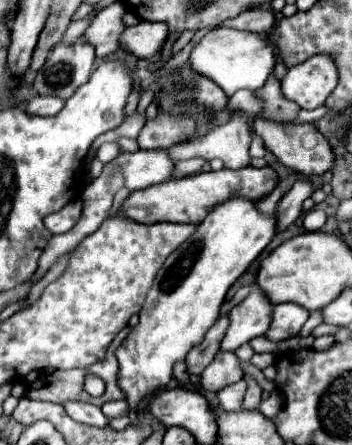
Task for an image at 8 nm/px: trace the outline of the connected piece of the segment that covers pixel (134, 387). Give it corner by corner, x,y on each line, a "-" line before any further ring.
230,197
206,215
196,233
184,241
162,265
140,309
140,323
118,347
118,385
134,409
146,395
164,389
172,377
172,365
198,345
218,319
220,305
230,285
248,269
276,235
276,217
258,211
258,201

